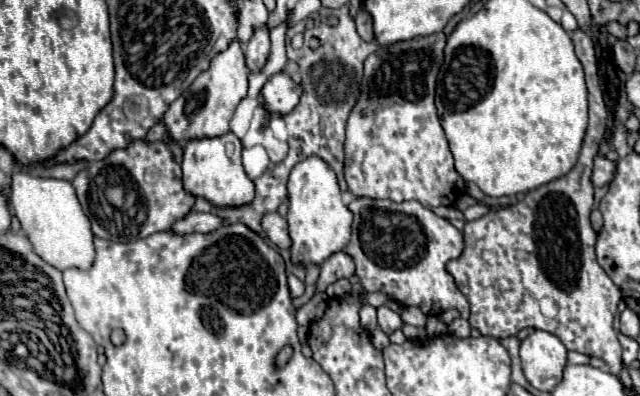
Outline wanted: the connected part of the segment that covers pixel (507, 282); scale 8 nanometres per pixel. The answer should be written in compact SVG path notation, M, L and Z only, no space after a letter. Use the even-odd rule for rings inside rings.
M575 30L571 40L585 68L589 90L589 126L575 168L567 176L527 192L525 200L517 204L491 210L467 222L463 228L465 250L457 260L449 262L447 268L471 304L471 328L479 330L483 336L501 340L515 336L523 328L545 330L555 334L565 348L597 356L607 362L609 372L619 374L623 348L613 330L613 318L623 300L623 292L597 264L597 232L591 228L589 220L593 206L593 158L599 152L607 128L607 108L599 86L599 68L591 38L583 30ZM543 298L555 302L557 314L553 318L543 316Z

